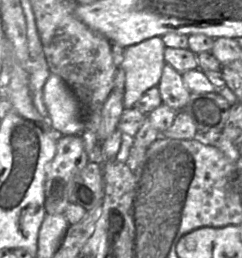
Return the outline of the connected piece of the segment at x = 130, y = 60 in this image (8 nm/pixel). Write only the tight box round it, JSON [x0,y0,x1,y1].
[123,37,166,109]

